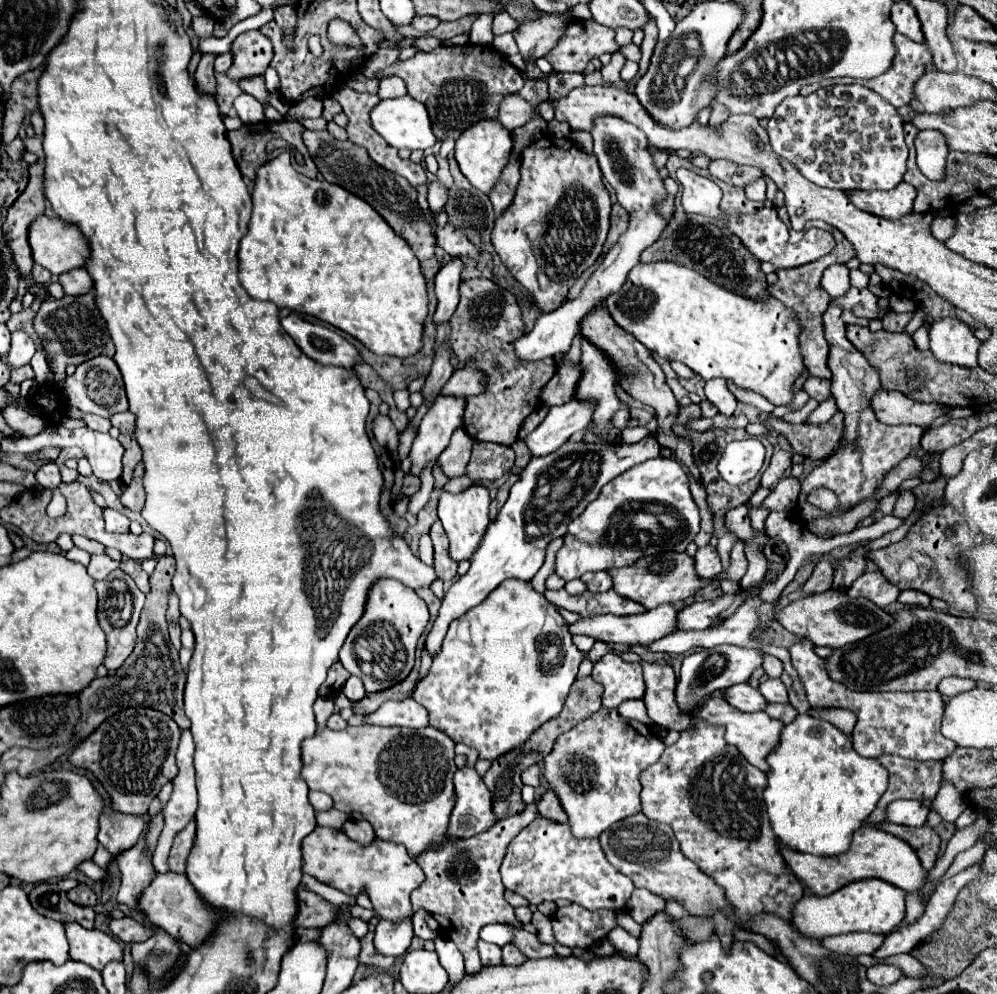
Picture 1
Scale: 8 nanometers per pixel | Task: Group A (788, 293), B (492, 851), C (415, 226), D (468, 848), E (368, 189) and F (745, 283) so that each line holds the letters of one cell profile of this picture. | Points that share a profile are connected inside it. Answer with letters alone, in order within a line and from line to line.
A
B D
C E
F

